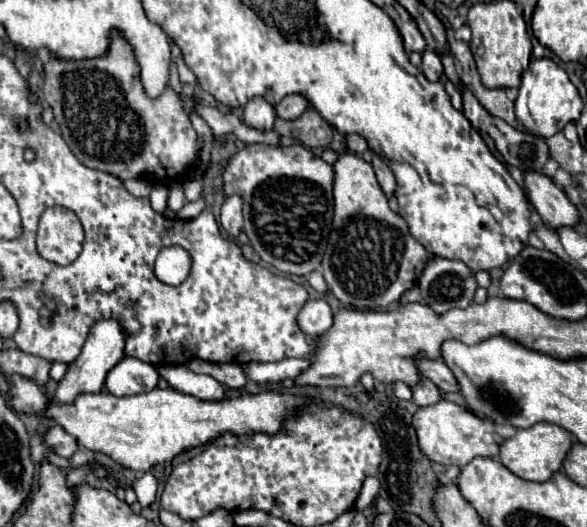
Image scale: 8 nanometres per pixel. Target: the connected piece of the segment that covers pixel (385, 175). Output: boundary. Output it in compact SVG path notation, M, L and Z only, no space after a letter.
M375 155L375 157L373 157L373 169L375 169L377 181L379 181L379 185L381 185L383 193L385 193L385 197L387 197L387 199L389 199L389 197L393 197L393 193L395 193L397 185L395 185L395 177L393 177L391 169L387 167L387 163Z

